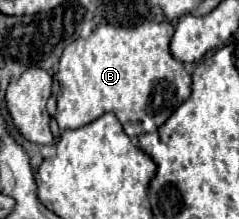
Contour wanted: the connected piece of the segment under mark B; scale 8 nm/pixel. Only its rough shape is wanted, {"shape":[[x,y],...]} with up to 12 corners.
{"shape":[[171,22],[99,26],[59,60],[61,130],[135,138],[189,98]]}

